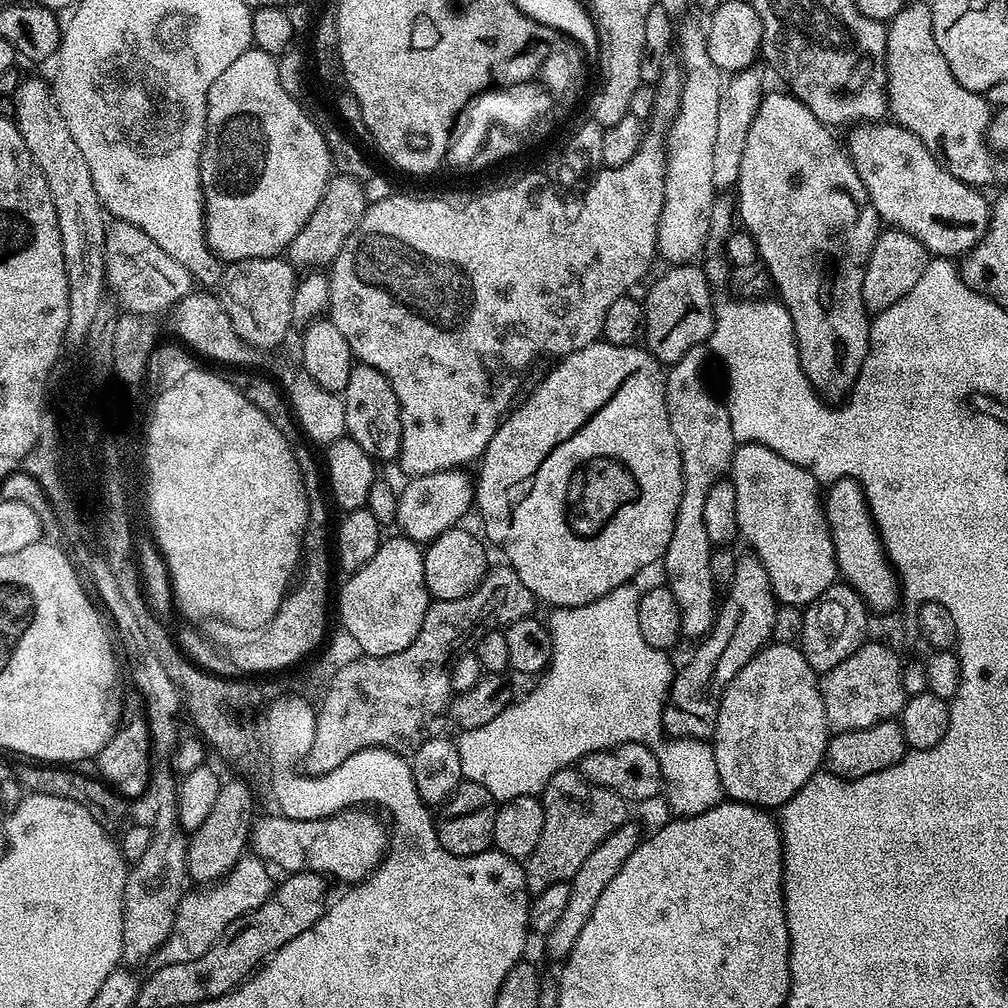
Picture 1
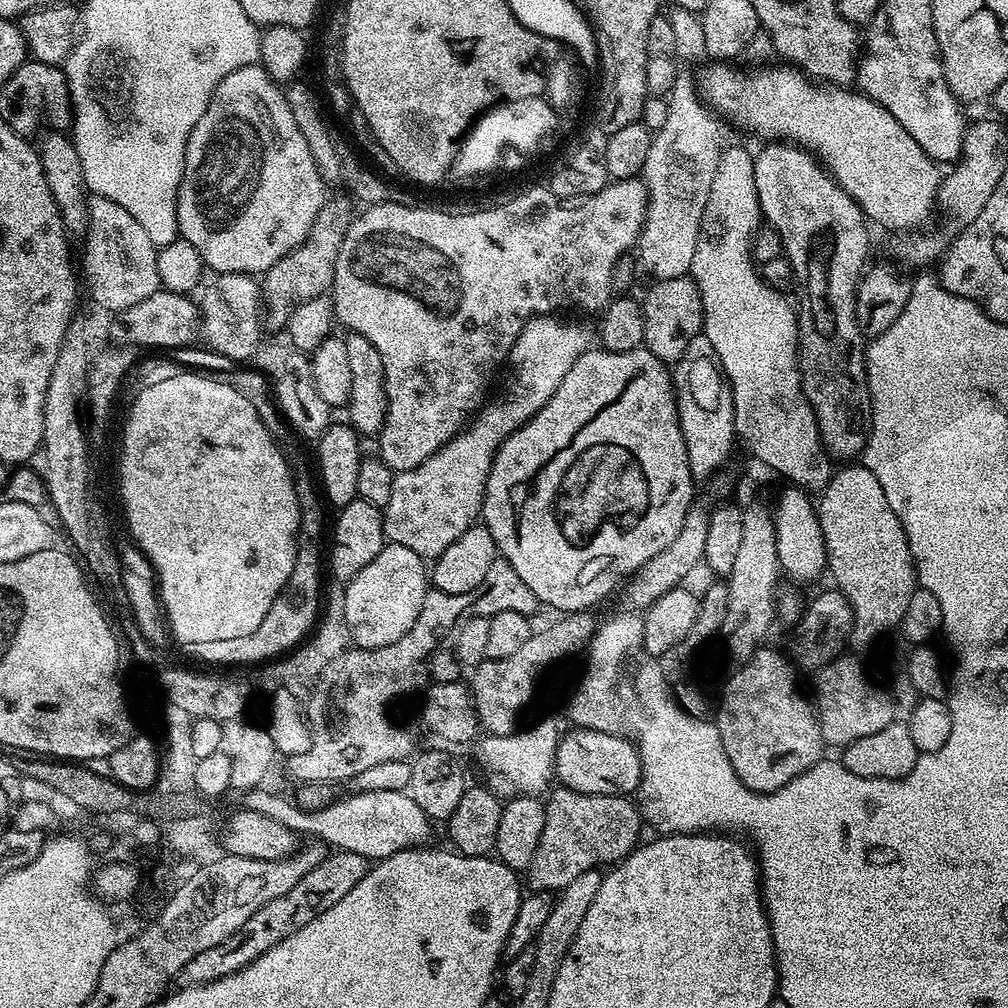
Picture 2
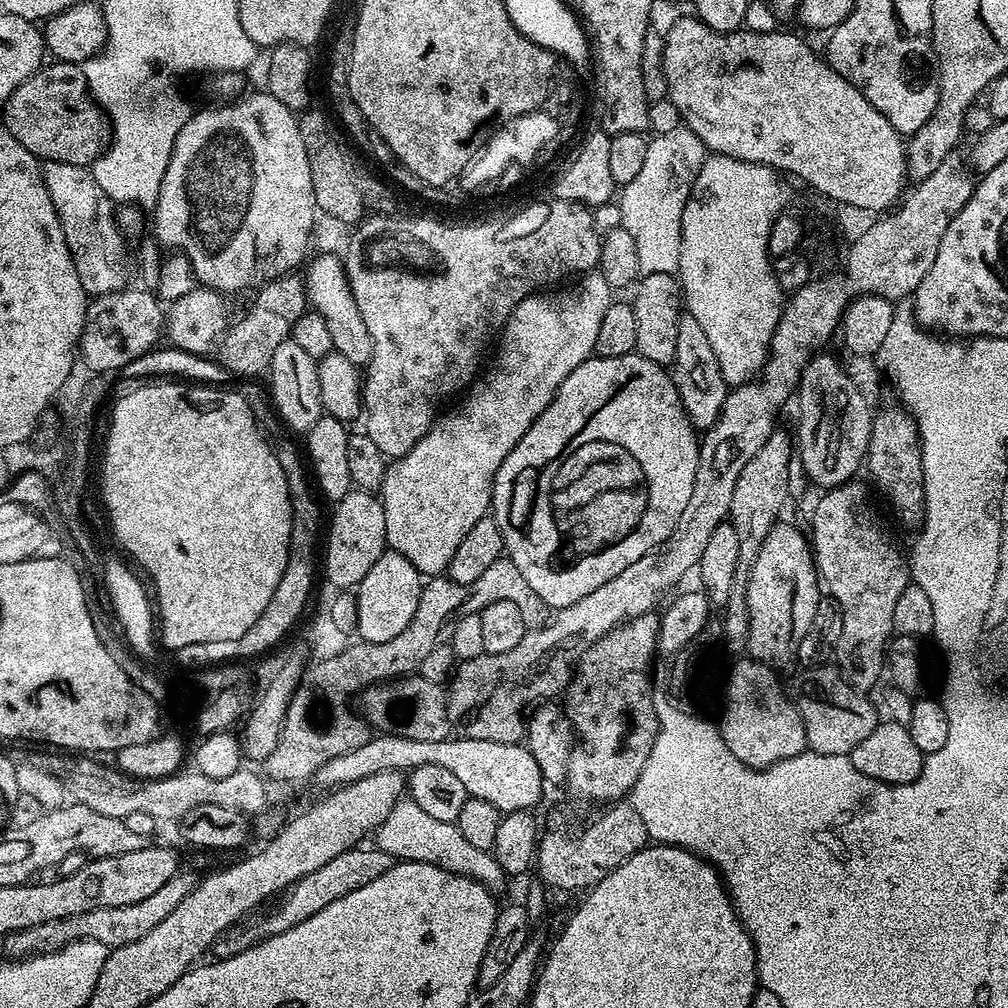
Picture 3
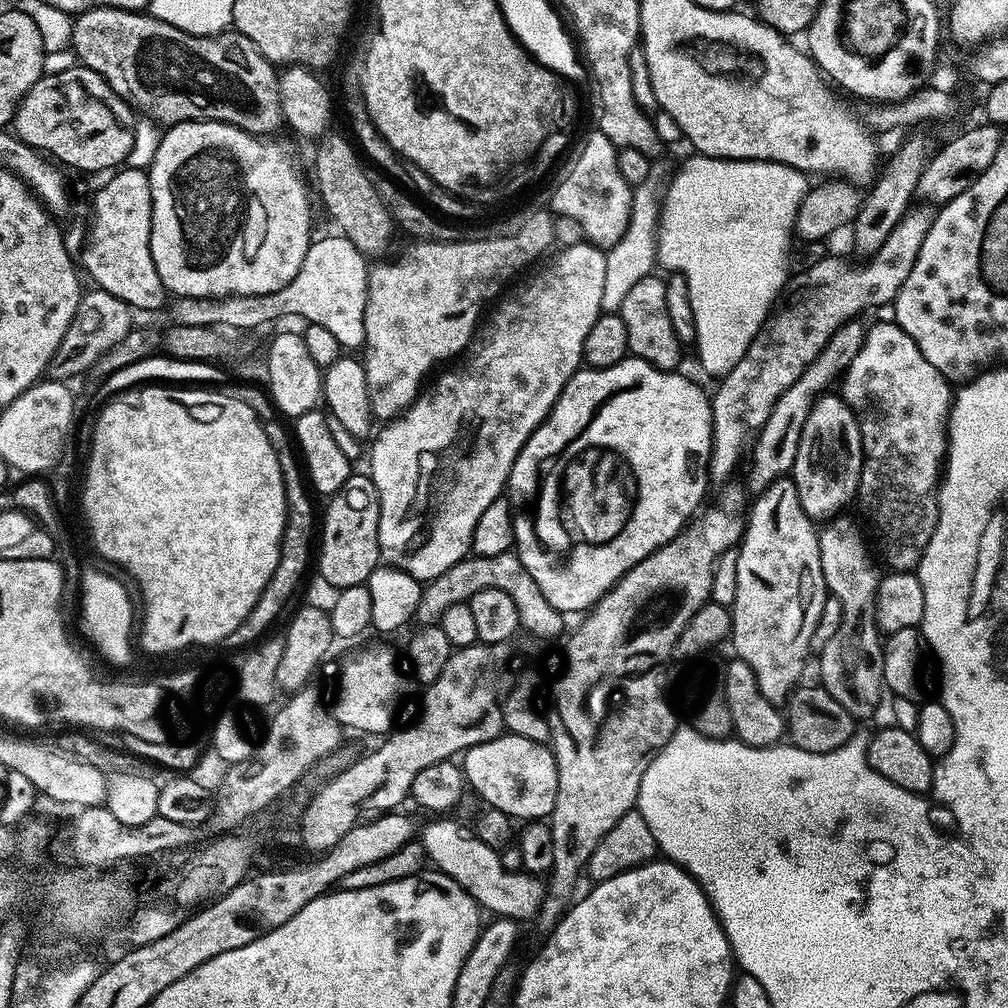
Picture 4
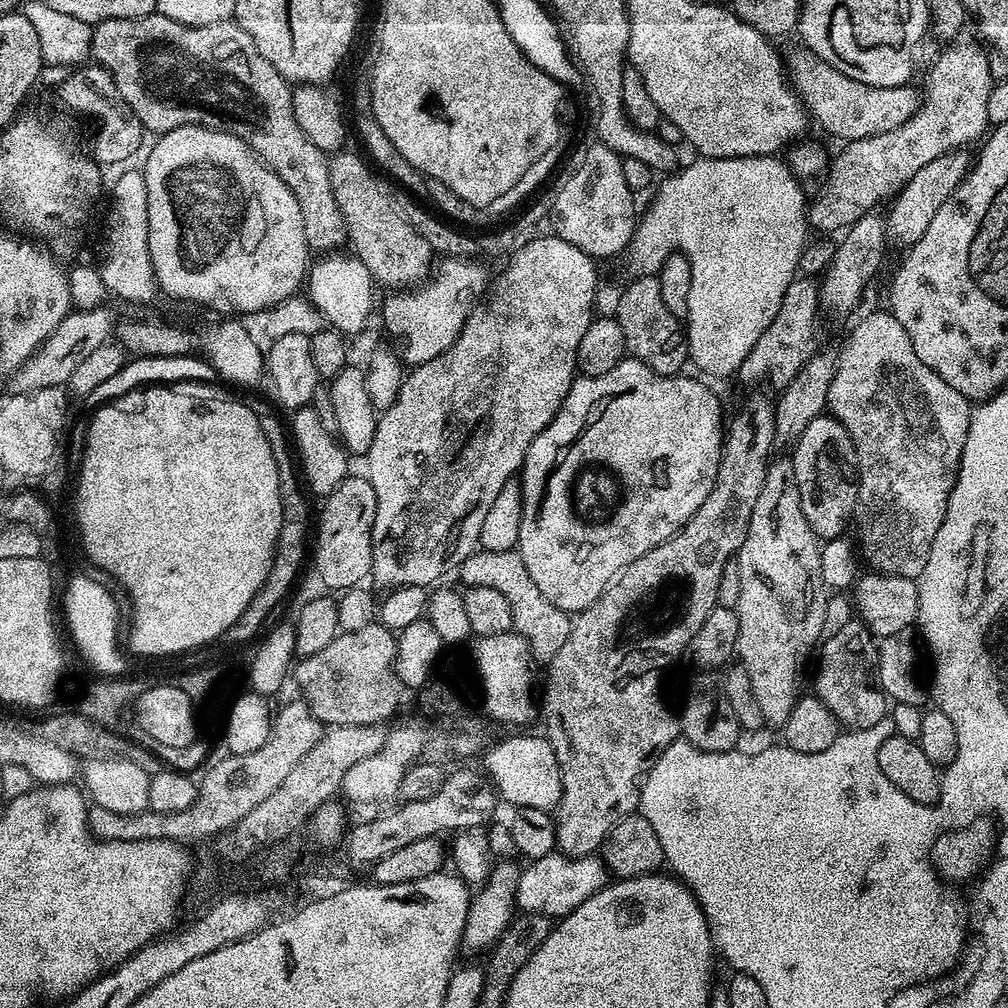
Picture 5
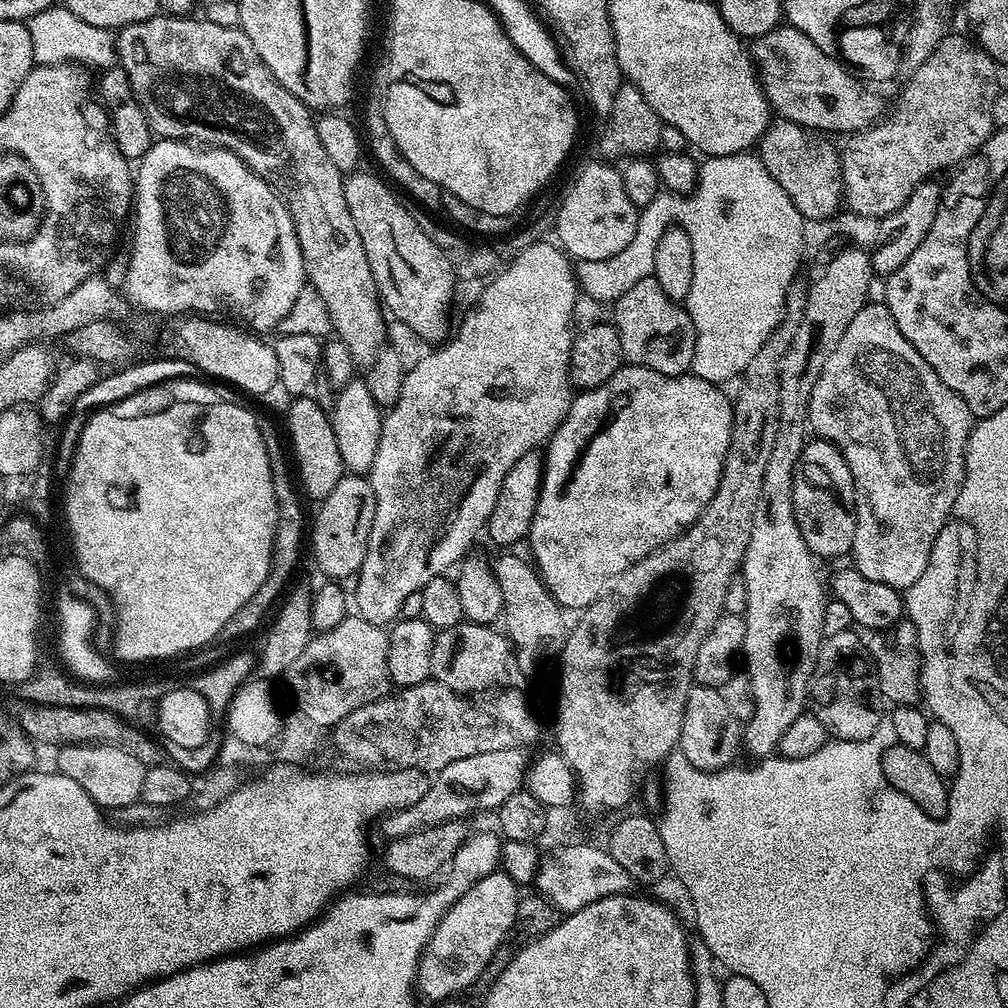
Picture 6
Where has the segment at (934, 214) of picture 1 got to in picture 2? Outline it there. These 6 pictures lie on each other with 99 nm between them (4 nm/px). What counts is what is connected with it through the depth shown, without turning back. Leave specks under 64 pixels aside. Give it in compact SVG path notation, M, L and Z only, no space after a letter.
M728 62L708 63L698 75L698 91L717 117L725 121L728 119L730 123L761 136L761 141L791 142L807 148L828 169L829 176L835 178L838 186L842 186L842 190L854 198L873 225L876 223L884 228L893 228L896 234L920 230L927 225L924 223L931 218L932 208L934 212L938 204L936 191L940 188L941 169L878 102L848 86L817 82L787 62L756 66L752 68L752 73L732 68L736 66Z

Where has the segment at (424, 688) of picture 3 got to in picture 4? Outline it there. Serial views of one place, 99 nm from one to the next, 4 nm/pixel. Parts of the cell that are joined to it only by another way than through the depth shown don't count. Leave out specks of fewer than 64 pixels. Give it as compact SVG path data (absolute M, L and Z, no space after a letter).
M384 650L354 657L340 672L340 693L334 707L336 720L345 729L369 732L372 736L383 737L391 733L397 727L396 719L408 700L409 677L405 676L396 669L395 658Z

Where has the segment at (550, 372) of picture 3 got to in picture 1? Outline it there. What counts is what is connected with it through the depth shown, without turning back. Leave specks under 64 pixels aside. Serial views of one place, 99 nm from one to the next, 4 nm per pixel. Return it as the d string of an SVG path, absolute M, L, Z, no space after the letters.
M451 468L450 470L442 470L441 472L435 472L434 474L426 474L425 476L414 476L411 477L407 481L408 485L405 486L404 492L403 490L399 493L399 500L397 502L397 512L396 512L396 520L395 520L395 527L399 529L403 535L407 536L409 540L415 540L417 544L424 546L431 542L434 538L438 538L442 535L446 530L450 530L451 528L457 527L461 523L460 520L463 518L464 515L467 514L468 511L473 511L474 508L474 480L473 477L470 475L467 476L467 471L458 469L458 468Z

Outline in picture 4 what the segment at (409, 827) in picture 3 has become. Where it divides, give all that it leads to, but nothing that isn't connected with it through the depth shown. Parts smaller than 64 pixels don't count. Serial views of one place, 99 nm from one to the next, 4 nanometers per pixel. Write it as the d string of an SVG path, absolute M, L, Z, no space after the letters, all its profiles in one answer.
M432 818L425 826L424 833L418 836L425 857L431 863L432 860L436 863L433 864L435 871L443 872L445 876L458 882L458 886L470 893L485 913L493 912L493 917L505 920L531 921L540 911L545 885L523 870L506 870L501 853L479 840L471 827L463 828L456 820L444 819L448 818Z

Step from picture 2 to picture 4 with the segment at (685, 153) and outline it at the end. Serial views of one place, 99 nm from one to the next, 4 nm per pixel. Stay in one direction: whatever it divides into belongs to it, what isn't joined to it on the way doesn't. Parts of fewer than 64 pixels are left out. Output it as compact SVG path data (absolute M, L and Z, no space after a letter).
M656 178L643 180L635 185L632 194L632 209L626 234L614 247L607 251L605 289L602 290L602 310L619 313L623 299L630 294L630 289L642 278L653 273L657 265L656 233L660 223L662 207L662 184Z

